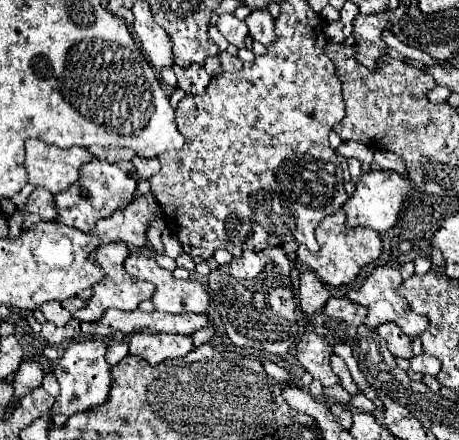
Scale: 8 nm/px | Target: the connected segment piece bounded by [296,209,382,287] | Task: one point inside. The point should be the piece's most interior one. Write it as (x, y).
(344, 250)

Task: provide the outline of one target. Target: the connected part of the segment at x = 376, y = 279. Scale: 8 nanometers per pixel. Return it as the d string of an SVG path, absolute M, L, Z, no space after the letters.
M374 267L370 271L370 275L366 277L366 281L358 289L348 291L346 297L368 309L368 315L366 315L366 321L364 321L368 327L378 327L384 321L394 321L408 337L416 337L428 327L428 317L420 317L420 315L412 313L408 309L408 305L404 305L404 299L394 291L396 285L400 285L400 283L402 283L402 277L400 277L398 269L394 269L394 267Z

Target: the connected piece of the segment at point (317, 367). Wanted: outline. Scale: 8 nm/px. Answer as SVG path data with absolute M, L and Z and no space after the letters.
M304 331L300 343L296 345L296 357L300 365L318 381L322 381L324 387L336 385L338 377L330 369L330 355L332 347L324 337L316 335L314 331Z

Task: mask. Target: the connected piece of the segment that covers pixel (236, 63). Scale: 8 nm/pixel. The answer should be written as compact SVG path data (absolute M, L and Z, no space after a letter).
M220 53L220 63L224 67L224 71L238 71L242 67L242 61L238 57L232 57L230 53Z

